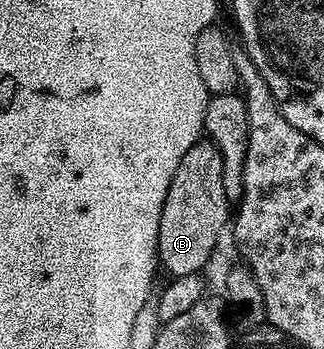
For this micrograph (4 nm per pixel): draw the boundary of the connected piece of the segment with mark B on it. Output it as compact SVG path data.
M199 140L196 144L192 144L192 148L188 148L188 152L184 152L184 160L180 160L180 168L176 168L176 176L172 176L172 184L168 184L168 196L163 198L164 208L160 212L160 226L158 227L158 261L161 269L167 270L167 275L179 278L180 276L188 276L189 274L198 274L206 266L206 261L214 254L214 249L218 246L218 237L222 234L222 229L227 229L228 219L232 214L232 204L226 198L224 192L224 164L220 152L215 148L214 143L209 140Z

